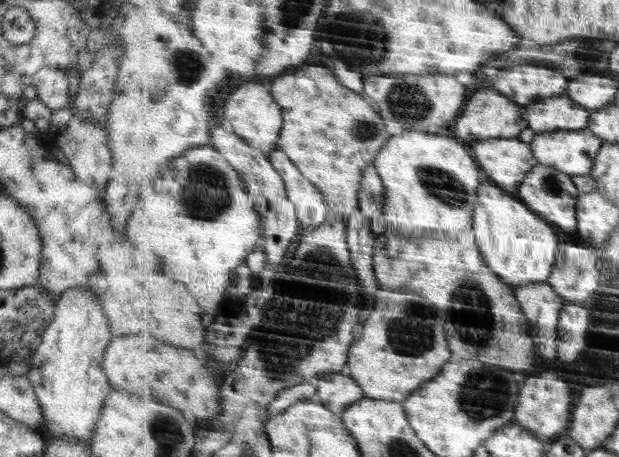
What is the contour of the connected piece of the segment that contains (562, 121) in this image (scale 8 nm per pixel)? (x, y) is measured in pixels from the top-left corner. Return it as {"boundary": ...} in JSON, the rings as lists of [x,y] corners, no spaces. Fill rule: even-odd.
{"boundary":[[[572,97],[547,98],[528,106],[527,119],[537,133],[557,130],[587,130],[593,111],[578,104]]]}

